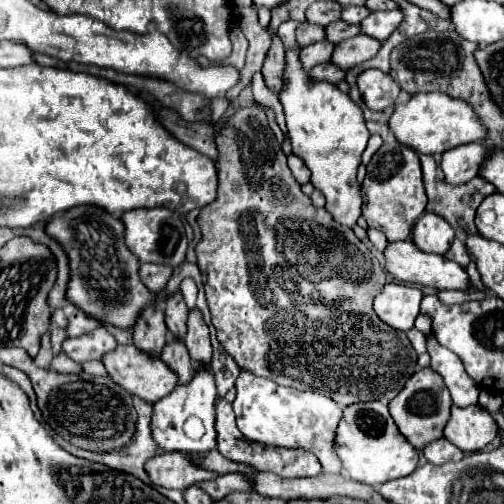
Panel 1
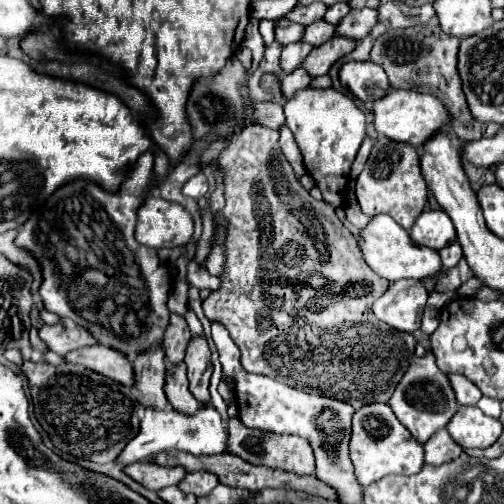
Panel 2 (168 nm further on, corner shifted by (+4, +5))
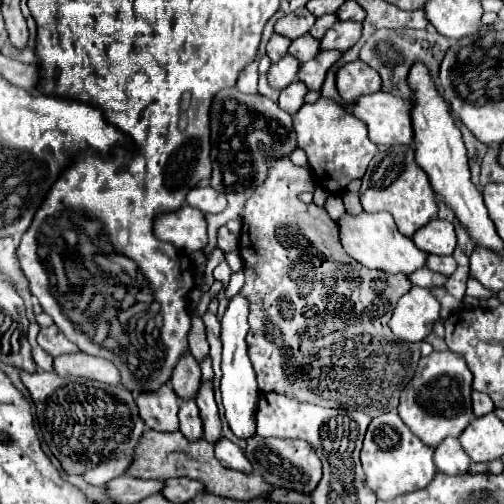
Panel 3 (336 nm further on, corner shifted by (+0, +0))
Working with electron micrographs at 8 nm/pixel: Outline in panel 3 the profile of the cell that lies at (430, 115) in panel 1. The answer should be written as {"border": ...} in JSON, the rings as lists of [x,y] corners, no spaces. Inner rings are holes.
{"border":[[[376,92],[362,96],[352,114],[368,126],[370,140],[374,144],[412,144],[412,100],[396,98],[388,92]]]}

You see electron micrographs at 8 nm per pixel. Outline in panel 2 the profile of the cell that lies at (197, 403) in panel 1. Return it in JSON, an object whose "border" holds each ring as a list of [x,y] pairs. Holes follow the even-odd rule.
{"border":[[[212,405],[200,407],[198,413],[194,413],[194,417],[184,417],[182,413],[176,413],[174,409],[166,409],[164,413],[146,409],[138,435],[122,449],[116,463],[130,465],[136,461],[146,461],[148,457],[152,457],[152,453],[160,453],[164,449],[180,449],[180,451],[188,451],[192,455],[200,455],[200,453],[202,455],[220,455],[220,453],[226,453],[226,441],[228,441],[226,427],[222,425],[222,419]]]}

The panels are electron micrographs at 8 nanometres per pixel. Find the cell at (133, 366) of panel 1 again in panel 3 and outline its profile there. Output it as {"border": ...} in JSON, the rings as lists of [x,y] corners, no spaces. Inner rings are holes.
{"border":[[[84,352],[64,354],[54,358],[54,370],[60,376],[82,376],[106,384],[116,384],[116,386],[120,384],[120,372],[116,370],[116,366],[112,366],[112,362],[104,358],[88,356]]]}

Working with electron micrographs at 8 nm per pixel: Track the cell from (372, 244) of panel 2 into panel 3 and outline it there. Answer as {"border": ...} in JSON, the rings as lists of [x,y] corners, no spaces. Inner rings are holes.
{"border":[[[362,212],[360,216],[350,216],[344,214],[338,220],[340,226],[340,242],[344,246],[344,250],[362,266],[366,268],[376,268],[376,270],[384,270],[388,274],[406,274],[410,276],[414,270],[420,270],[426,266],[426,258],[428,254],[424,254],[414,242],[412,238],[406,238],[398,232],[394,218],[388,212],[376,212],[376,214],[366,214]]]}

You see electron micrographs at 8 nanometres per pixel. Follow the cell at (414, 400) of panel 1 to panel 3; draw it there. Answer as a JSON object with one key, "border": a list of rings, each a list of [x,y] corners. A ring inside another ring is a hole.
{"border":[[[432,352],[426,358],[420,358],[414,378],[406,384],[406,390],[400,394],[400,418],[406,426],[428,446],[438,446],[448,436],[460,436],[464,426],[474,418],[472,414],[472,374],[466,368],[466,362],[446,352]]]}

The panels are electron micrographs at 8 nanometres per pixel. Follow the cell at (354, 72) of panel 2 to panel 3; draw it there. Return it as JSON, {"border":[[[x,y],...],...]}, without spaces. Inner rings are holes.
{"border":[[[356,60],[350,64],[344,64],[336,74],[336,86],[344,102],[356,104],[360,96],[374,94],[382,90],[382,78],[376,70],[366,66],[364,62]]]}

